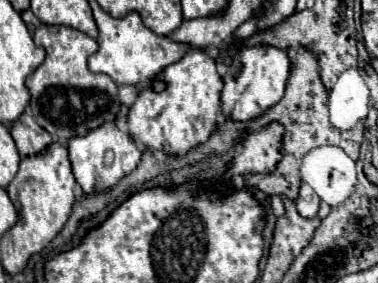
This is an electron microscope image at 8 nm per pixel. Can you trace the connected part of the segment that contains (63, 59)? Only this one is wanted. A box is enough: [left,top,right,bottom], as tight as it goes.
[26,24,122,140]

